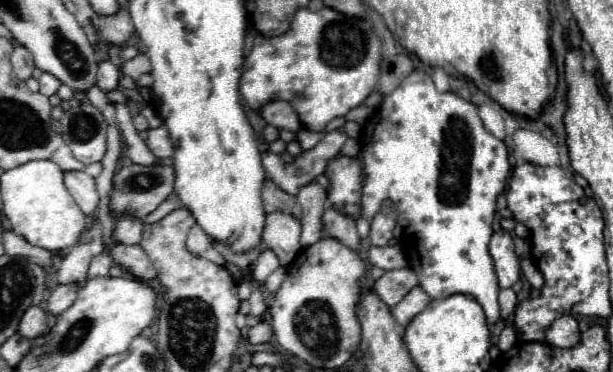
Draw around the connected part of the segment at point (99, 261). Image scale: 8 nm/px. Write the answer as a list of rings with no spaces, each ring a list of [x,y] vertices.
[[[98,254],[94,260],[92,260],[92,264],[90,264],[90,272],[88,272],[88,276],[90,278],[94,278],[94,276],[106,276],[108,274],[108,270],[114,266],[116,262],[112,260],[112,256],[110,254]]]

